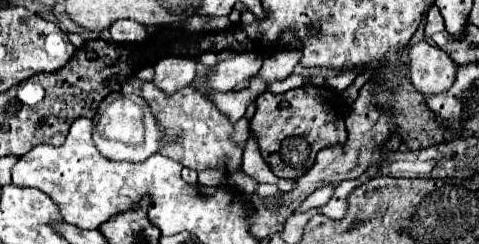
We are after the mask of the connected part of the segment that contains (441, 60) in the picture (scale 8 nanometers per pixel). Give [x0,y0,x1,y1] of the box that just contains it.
[410,42,456,94]

